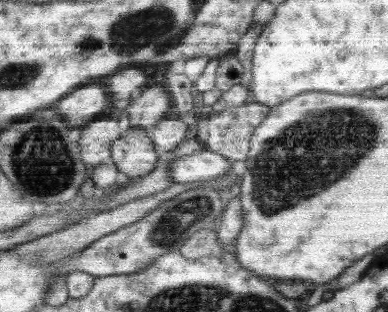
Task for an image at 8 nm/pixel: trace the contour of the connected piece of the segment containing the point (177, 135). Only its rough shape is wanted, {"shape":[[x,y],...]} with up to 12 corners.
{"shape":[[176,118],[160,120],[147,133],[158,158],[173,152],[193,134]]}

